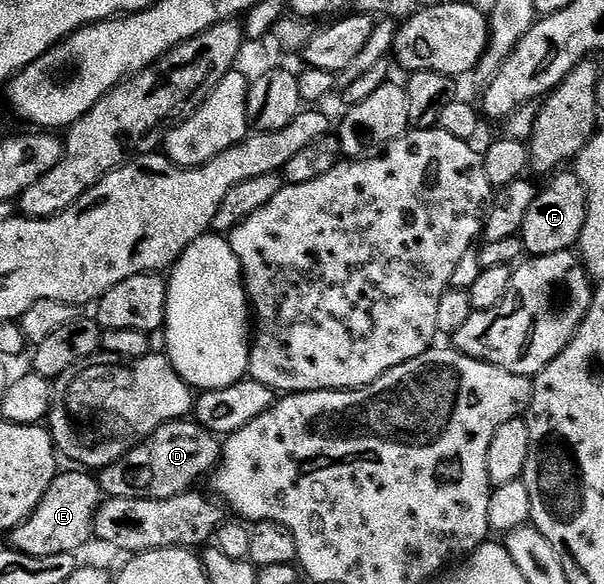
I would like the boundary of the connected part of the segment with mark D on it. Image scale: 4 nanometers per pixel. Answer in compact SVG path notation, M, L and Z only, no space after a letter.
M179 420L156 428L152 436L127 452L122 461L103 466L97 480L106 498L168 500L195 489L205 474L213 475L221 461L219 435L204 429L197 420Z

